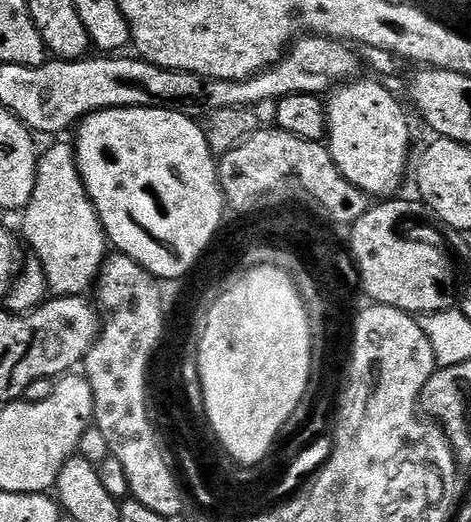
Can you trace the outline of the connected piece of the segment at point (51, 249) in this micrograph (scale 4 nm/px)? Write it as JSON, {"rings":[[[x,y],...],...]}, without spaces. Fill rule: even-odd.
{"rings":[[[72,144],[53,145],[46,153],[44,150],[38,156],[35,191],[29,206],[23,211],[23,217],[24,244],[33,248],[50,294],[53,297],[80,297],[88,294],[94,288],[101,264],[105,262],[111,246],[109,238],[105,236],[103,223],[85,190]]]}

